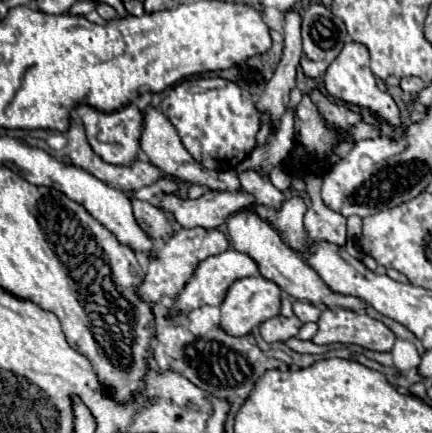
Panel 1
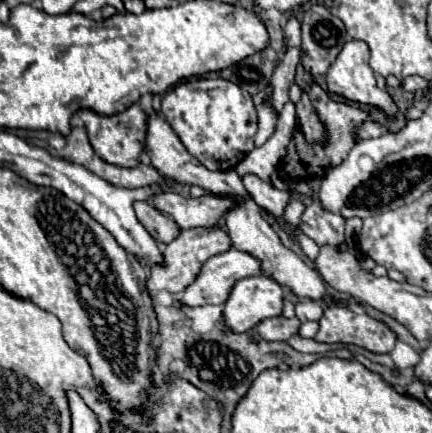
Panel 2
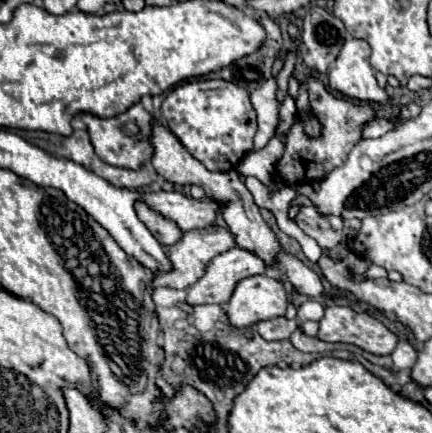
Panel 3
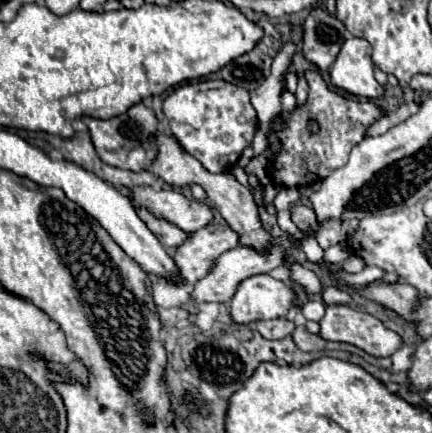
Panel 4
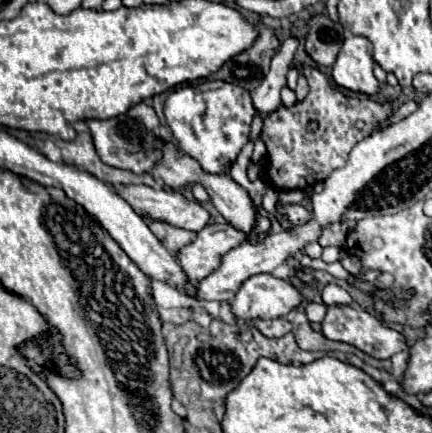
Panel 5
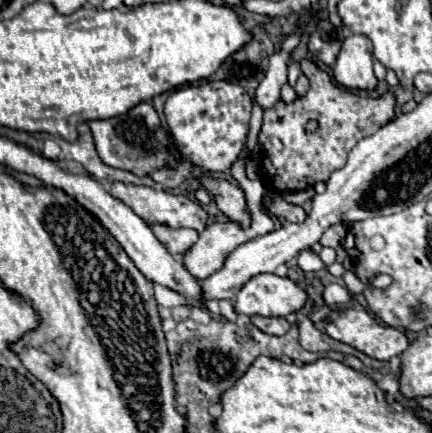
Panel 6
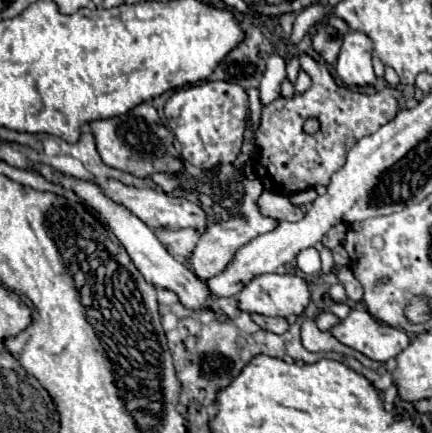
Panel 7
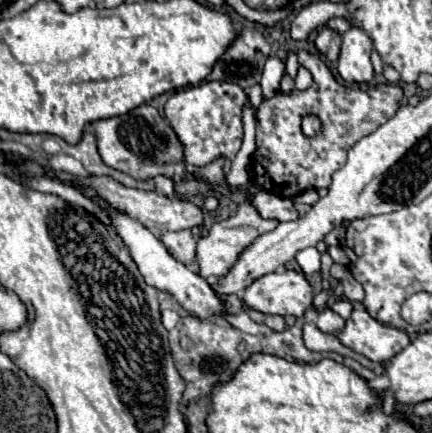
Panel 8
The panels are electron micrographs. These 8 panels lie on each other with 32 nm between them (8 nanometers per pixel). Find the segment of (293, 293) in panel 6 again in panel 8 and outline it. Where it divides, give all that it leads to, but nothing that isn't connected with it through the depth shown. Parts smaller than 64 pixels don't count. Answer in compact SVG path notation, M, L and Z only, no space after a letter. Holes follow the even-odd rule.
M286 270L282 274L270 272L254 280L242 294L248 308L260 310L264 314L292 314L296 318L312 306L312 288L302 272Z

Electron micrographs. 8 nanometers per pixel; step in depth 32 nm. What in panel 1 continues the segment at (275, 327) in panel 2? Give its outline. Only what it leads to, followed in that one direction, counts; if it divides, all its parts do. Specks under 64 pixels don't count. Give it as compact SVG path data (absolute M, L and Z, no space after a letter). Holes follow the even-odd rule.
M276 316L276 318L270 318L270 320L262 322L258 326L258 330L260 330L260 334L266 342L278 342L278 340L286 342L288 338L298 334L300 326L302 326L302 322L296 316L292 316L292 318Z

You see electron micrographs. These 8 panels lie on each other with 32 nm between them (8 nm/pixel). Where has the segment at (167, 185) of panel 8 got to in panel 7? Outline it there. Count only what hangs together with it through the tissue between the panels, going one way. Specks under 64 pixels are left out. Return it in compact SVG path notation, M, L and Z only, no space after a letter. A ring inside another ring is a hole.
M154 174L152 180L156 182L156 186L160 186L166 194L174 194L174 188L178 186L178 178L172 176L172 174Z

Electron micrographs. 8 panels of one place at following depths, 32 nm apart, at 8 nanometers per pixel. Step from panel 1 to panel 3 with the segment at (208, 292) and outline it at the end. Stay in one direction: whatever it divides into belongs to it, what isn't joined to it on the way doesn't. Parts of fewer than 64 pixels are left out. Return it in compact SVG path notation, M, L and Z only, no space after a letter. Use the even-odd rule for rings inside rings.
M230 248L216 256L206 274L190 288L188 304L226 304L236 288L236 284L248 276L264 274L268 268L276 266L276 262L266 264L260 256L244 248Z

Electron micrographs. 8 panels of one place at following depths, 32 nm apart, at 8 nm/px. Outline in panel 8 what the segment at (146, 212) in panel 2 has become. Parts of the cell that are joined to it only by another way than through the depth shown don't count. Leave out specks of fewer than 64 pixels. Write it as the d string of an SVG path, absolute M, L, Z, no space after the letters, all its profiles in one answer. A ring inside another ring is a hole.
M190 230L164 232L160 236L160 242L182 264L186 264L186 266L194 266L196 264L196 240L194 240L194 236L192 236Z

